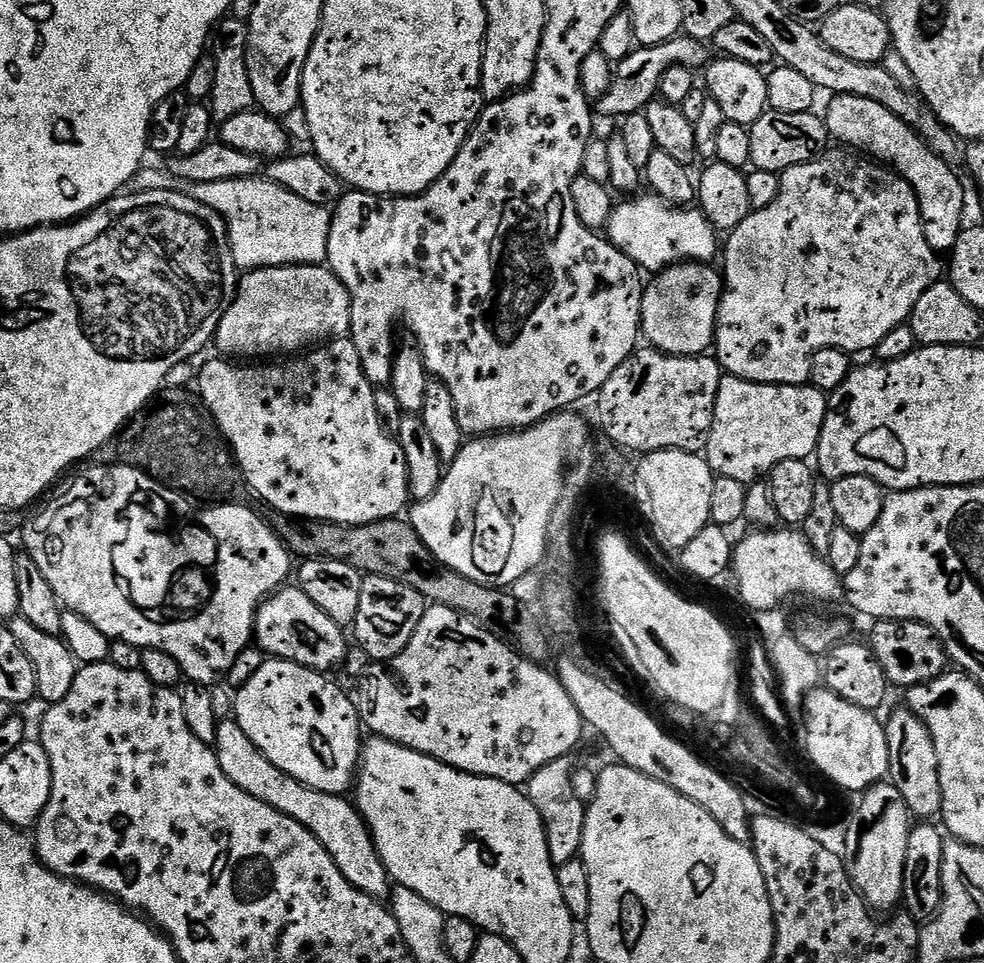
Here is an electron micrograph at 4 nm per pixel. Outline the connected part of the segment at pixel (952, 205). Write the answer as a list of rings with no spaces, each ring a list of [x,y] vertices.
[[[832,96],[829,101],[828,113],[822,116],[829,137],[835,143],[836,140],[840,143],[837,145],[855,150],[897,172],[918,198],[920,217],[924,220],[922,234],[926,238],[926,246],[930,246],[930,250],[937,254],[951,253],[965,223],[964,184],[959,174],[948,165],[951,163],[938,155],[915,128],[902,122],[898,114],[890,114],[886,106],[878,106],[878,102],[870,102],[870,98],[857,96]]]

